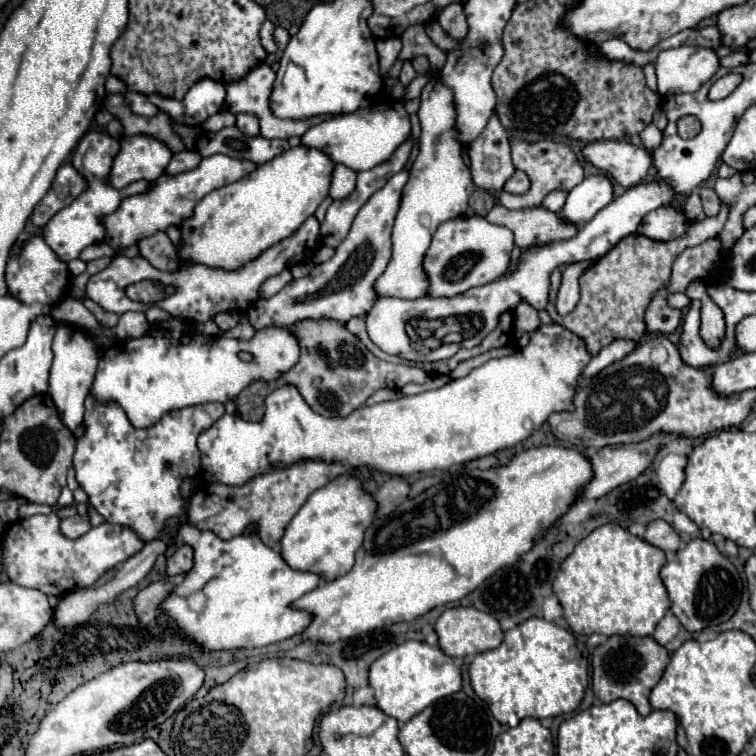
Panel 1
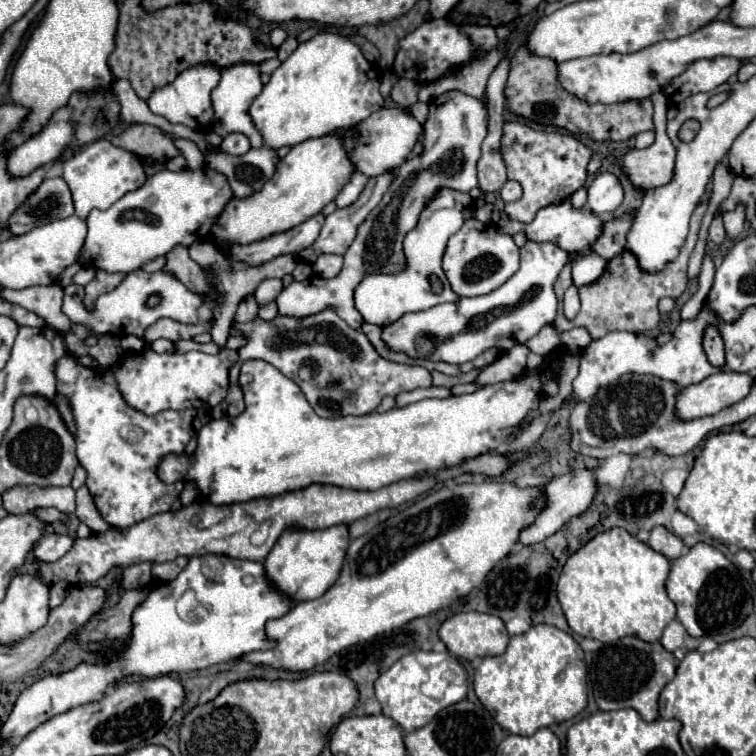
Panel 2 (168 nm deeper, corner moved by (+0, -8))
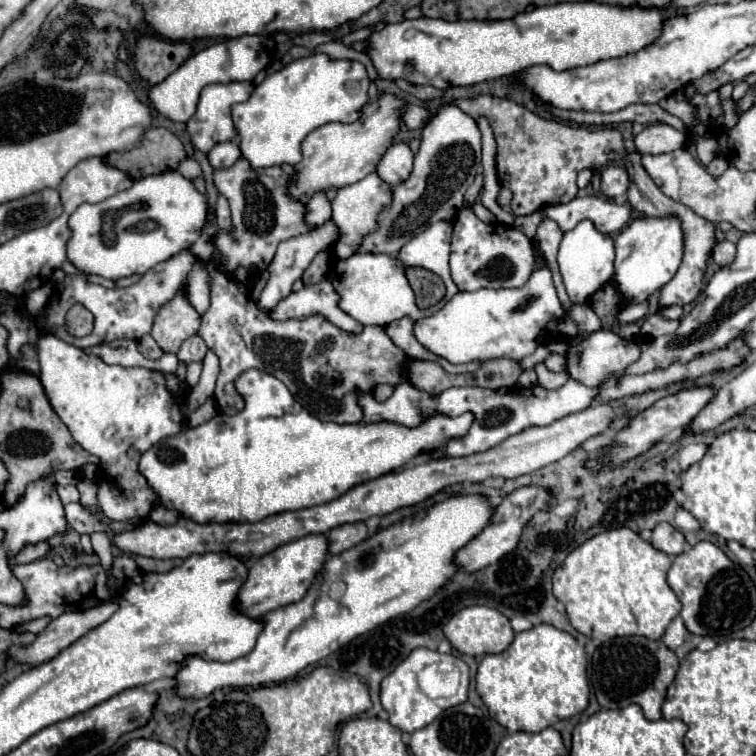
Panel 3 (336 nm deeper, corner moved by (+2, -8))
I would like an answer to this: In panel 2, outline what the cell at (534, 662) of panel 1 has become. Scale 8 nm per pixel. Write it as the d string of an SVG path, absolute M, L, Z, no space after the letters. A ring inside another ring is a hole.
M532 625L526 633L510 637L506 653L482 659L474 673L474 691L502 729L516 735L532 735L586 709L584 651L580 659L580 645L572 635L552 625Z

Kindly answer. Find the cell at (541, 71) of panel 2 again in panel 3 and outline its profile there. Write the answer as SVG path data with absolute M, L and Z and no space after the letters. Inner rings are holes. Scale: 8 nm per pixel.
M548 105L548 111L562 119L562 121L570 121L570 123L576 123L576 125L620 125L620 123L642 123L642 125L648 125L648 123L666 123L678 131L686 131L684 123L666 113L660 105L628 105L620 111L614 111L614 113L588 113L588 111L564 111L564 109L558 109L558 107L552 107Z

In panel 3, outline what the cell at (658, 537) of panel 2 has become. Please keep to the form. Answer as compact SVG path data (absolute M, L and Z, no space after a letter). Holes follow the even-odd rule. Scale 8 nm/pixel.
M658 523L658 525L654 527L650 543L652 543L652 547L656 547L658 551L668 553L668 555L672 555L672 557L678 555L678 553L682 553L682 551L686 549L686 539L684 539L684 535L682 535L678 529L674 529L672 525L668 525L668 523Z

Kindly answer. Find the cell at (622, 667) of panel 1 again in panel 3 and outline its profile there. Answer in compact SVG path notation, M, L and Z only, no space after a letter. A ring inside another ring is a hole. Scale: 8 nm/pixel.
M616 637L598 647L592 657L590 683L598 703L604 709L622 709L626 705L640 705L646 719L662 717L662 703L666 689L678 671L678 659L662 641L650 641L646 637Z

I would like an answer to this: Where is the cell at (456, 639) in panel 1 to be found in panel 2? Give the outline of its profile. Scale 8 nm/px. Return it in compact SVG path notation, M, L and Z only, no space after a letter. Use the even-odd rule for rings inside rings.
M468 611L446 619L438 631L448 651L472 661L484 655L502 655L508 647L508 631L500 617Z

